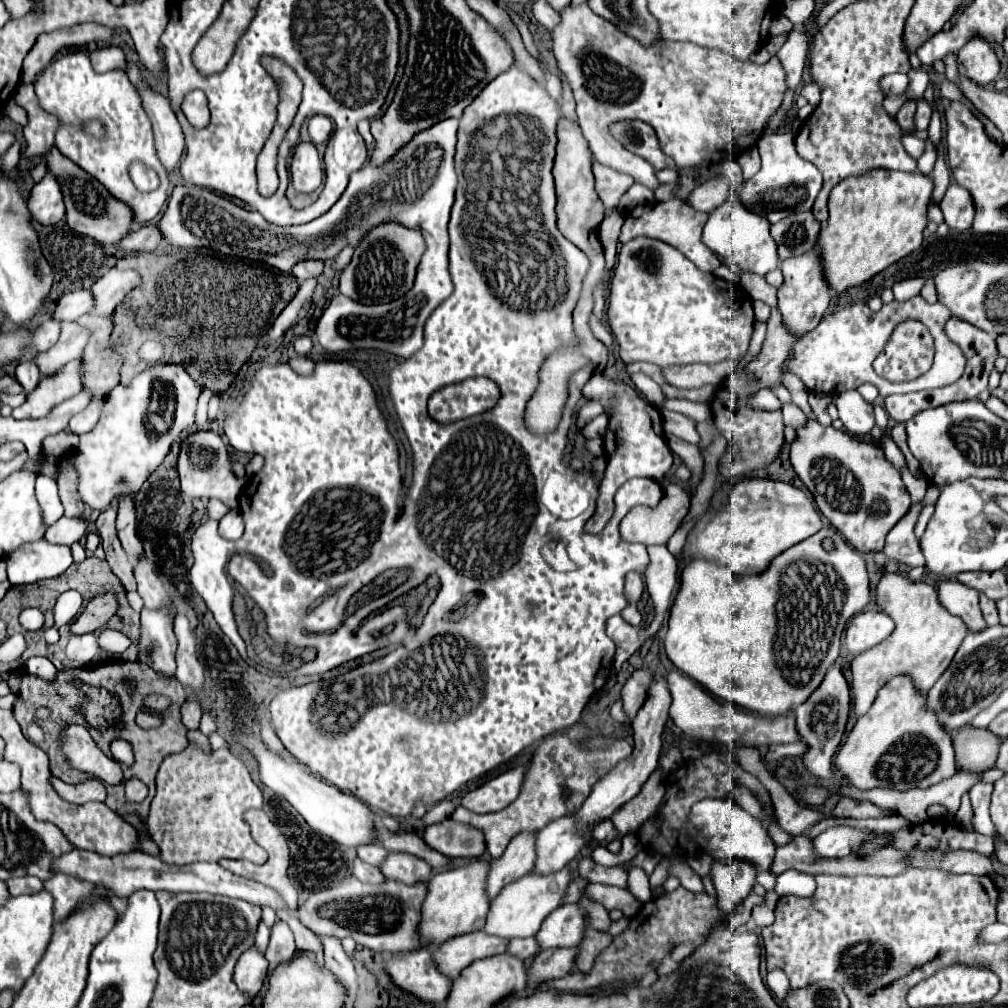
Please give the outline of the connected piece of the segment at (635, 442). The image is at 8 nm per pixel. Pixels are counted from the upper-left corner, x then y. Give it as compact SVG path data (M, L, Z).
M595 373L587 385L583 387L583 397L599 401L607 413L607 431L605 431L605 453L607 453L607 469L603 481L599 483L597 509L593 517L585 523L587 533L599 533L613 515L613 495L615 491L631 477L653 477L661 481L673 465L673 453L665 443L665 433L661 427L661 415L655 407L643 401L637 391L623 383L607 377L605 373Z

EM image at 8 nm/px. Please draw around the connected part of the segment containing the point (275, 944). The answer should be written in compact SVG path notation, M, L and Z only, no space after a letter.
M277 921L271 929L271 941L265 953L265 959L269 961L271 967L277 967L281 963L291 961L295 955L295 941L293 941L293 931L289 929L287 923Z

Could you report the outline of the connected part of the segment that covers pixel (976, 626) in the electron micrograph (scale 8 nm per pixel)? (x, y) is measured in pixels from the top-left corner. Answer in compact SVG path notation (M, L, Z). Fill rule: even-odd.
M941 579L937 583L937 595L939 595L939 603L949 613L961 617L967 629L981 631L981 627L985 627L985 621L981 619L981 609L977 603L979 593L975 589L951 579Z

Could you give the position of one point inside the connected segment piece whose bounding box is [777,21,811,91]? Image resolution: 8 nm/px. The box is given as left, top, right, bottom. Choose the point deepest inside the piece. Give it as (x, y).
(793, 54)

